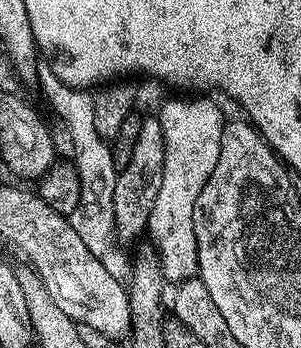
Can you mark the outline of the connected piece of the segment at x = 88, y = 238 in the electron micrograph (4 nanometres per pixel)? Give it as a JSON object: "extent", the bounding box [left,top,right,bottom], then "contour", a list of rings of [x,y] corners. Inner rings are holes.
{"extent":[38,65,128,277],"contour":[[[49,65],[39,66],[38,81],[42,91],[50,98],[50,107],[58,114],[60,122],[66,126],[70,134],[70,147],[74,150],[72,162],[80,177],[80,201],[76,209],[69,215],[72,229],[80,235],[80,241],[88,245],[88,249],[102,262],[108,273],[122,277],[128,271],[128,255],[117,247],[114,233],[114,206],[112,193],[116,189],[119,168],[114,166],[114,158],[110,152],[111,144],[96,133],[94,117],[94,97],[89,90],[73,87],[56,77]]]}

